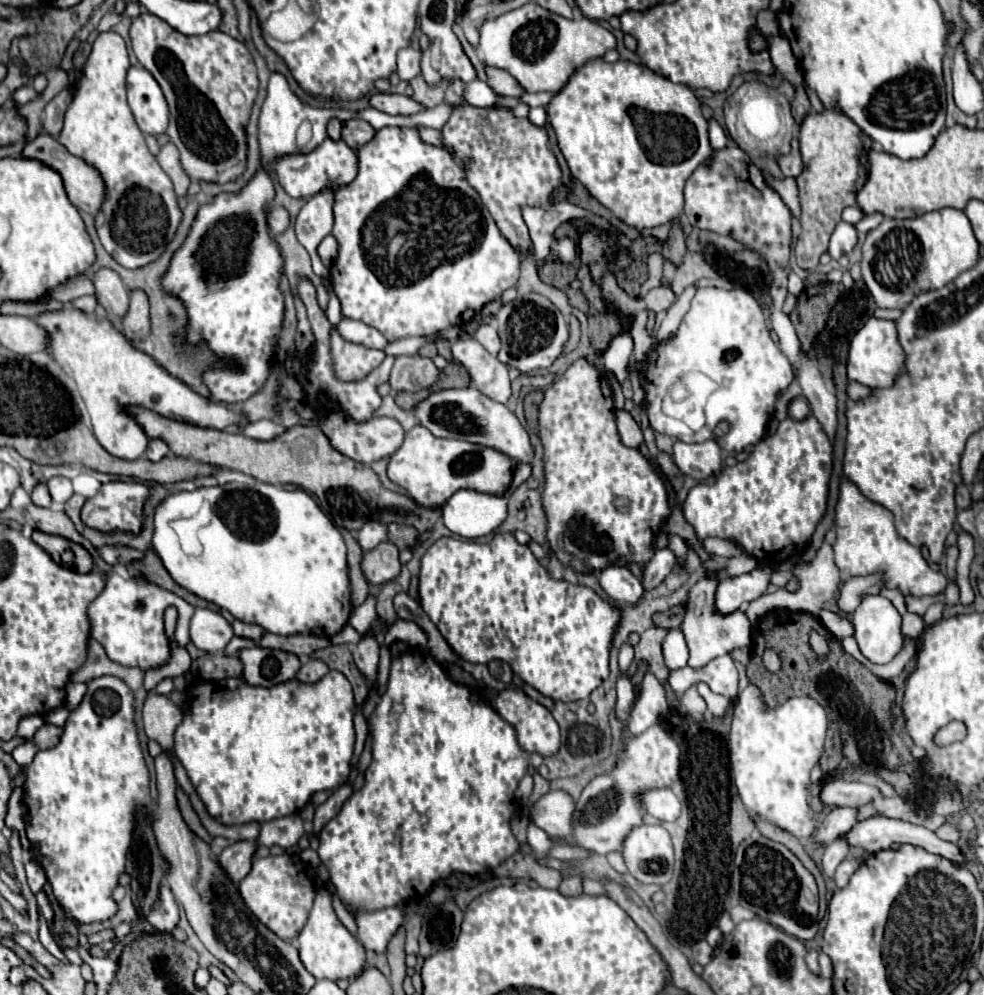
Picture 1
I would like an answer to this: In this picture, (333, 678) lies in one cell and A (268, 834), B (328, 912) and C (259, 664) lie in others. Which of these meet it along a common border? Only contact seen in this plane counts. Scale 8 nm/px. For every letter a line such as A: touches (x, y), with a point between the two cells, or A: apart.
A: touches (279, 817)
B: apart
C: touches (264, 685)

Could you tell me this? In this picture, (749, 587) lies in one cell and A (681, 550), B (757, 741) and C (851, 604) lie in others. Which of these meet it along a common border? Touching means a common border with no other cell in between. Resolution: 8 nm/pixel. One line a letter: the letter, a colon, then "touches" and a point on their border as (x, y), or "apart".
A: apart
B: apart
C: apart

